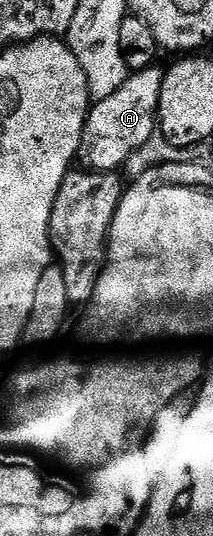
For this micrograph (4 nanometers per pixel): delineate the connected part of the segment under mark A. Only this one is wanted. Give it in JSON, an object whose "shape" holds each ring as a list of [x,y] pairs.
{"shape":[[[153,65],[133,71],[127,81],[110,97],[97,99],[91,104],[84,136],[80,142],[79,158],[83,166],[94,171],[116,171],[132,154],[143,152],[153,142],[158,131],[160,90],[164,71]]]}

